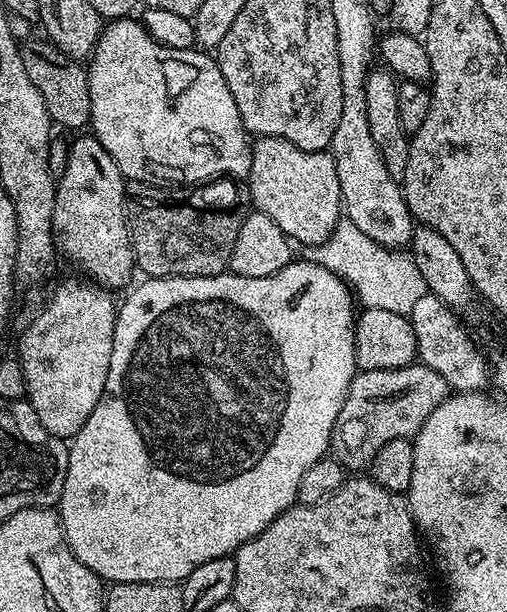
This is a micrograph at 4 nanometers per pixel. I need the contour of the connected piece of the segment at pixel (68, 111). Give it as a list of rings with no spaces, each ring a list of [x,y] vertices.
[[[48,38],[41,40],[29,40],[20,45],[21,57],[23,58],[23,67],[27,70],[27,75],[31,78],[35,90],[43,94],[43,102],[47,106],[47,114],[54,125],[62,124],[65,128],[81,128],[90,123],[91,114],[91,94],[89,93],[89,73],[83,67],[80,59],[73,59],[63,50],[57,48],[56,44]]]

